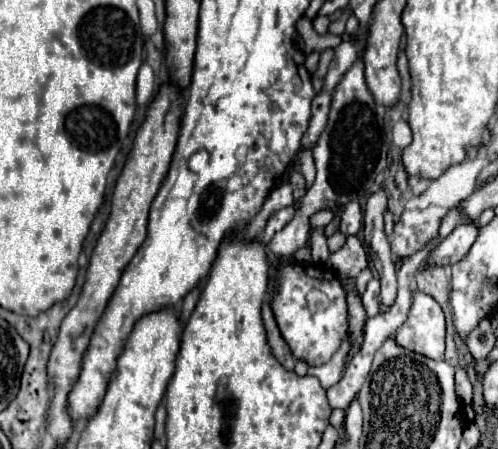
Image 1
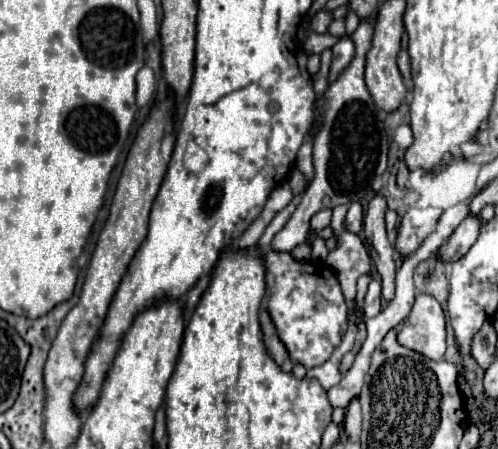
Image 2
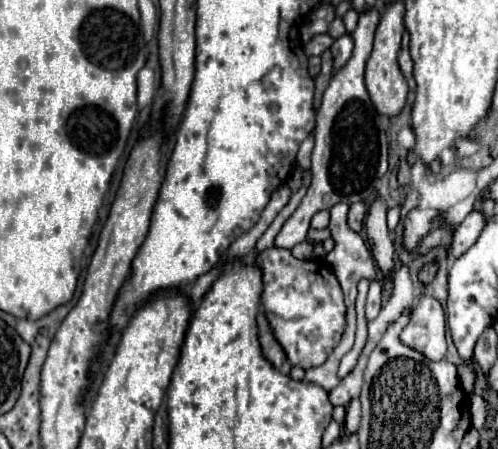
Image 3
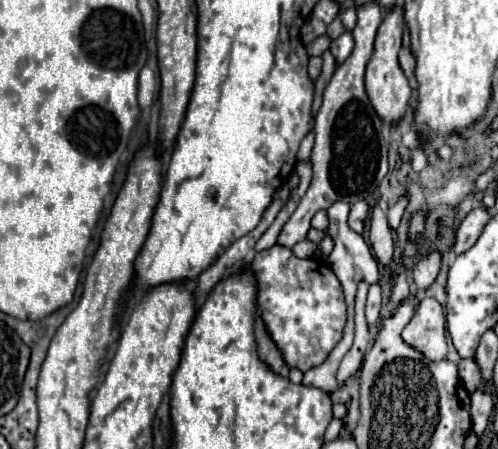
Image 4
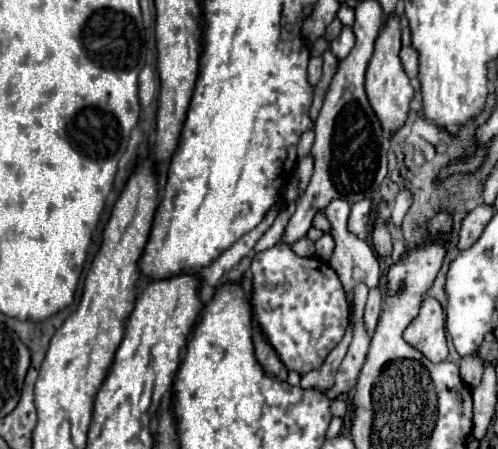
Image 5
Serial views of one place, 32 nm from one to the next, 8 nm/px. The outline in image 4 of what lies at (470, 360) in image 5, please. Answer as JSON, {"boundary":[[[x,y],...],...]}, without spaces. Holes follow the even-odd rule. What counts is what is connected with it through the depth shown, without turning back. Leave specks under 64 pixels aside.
{"boundary":[[[472,358],[462,360],[458,364],[458,374],[460,374],[464,388],[468,388],[468,394],[472,394],[476,390],[476,386],[480,384],[480,368],[478,368],[476,360],[472,360]]]}

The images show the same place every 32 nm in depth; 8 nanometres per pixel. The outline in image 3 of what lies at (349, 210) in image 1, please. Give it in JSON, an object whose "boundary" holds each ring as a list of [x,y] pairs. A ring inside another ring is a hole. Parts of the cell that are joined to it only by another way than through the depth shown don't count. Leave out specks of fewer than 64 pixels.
{"boundary":[[[362,202],[352,204],[350,212],[348,212],[348,228],[354,232],[360,232],[362,224],[364,224],[364,216],[366,216],[366,206]]]}

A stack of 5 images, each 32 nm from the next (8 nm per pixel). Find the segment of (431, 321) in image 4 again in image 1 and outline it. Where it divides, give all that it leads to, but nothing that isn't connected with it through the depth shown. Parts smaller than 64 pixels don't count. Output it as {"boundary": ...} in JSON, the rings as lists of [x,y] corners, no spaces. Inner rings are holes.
{"boundary":[[[416,290],[408,318],[396,332],[396,344],[426,358],[440,360],[444,356],[444,332],[440,304],[432,296]]]}

